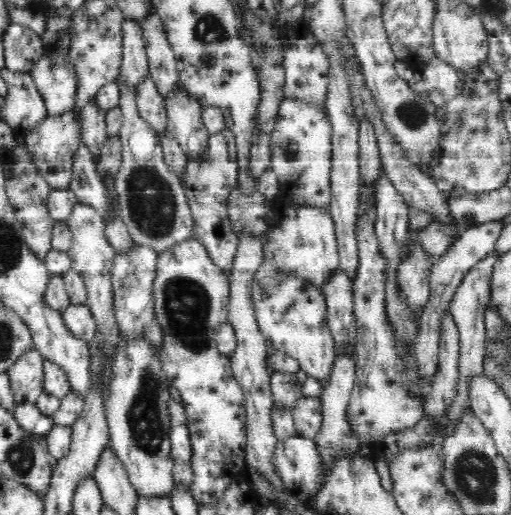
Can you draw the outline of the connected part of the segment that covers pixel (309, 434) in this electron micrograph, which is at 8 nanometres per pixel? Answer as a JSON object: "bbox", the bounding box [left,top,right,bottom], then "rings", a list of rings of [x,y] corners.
{"bbox":[291,397,323,440],"rings":[[[303,397],[291,412],[297,435],[314,440],[323,422],[321,399]]]}

